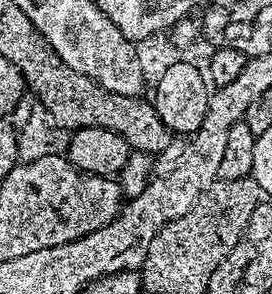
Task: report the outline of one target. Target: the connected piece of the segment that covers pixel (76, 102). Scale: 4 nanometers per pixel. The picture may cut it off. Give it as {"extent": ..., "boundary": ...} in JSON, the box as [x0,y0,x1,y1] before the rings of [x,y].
{"extent":[27,36,170,147],"boundary":[[[32,36],[27,43],[31,49],[27,60],[27,72],[39,91],[45,115],[62,130],[77,132],[87,129],[102,129],[115,134],[119,139],[128,139],[135,144],[151,143],[170,147],[170,139],[161,127],[157,109],[151,104],[130,103],[105,92],[99,83],[68,68],[45,40]]]}

